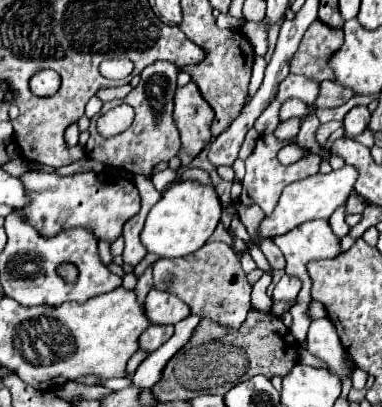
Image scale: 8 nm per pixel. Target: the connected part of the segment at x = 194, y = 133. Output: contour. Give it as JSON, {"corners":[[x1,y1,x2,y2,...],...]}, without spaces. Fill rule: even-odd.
{"corners":[[195,82,177,88,173,120,181,134,181,150,177,156,183,166,187,166,203,146,211,142,209,126,213,122,213,110,201,96]]}

